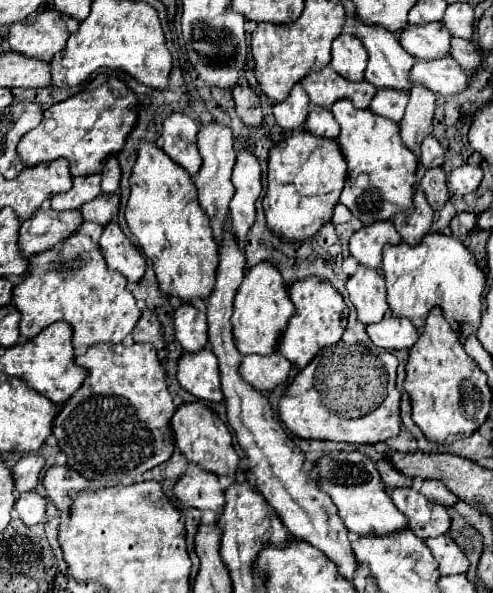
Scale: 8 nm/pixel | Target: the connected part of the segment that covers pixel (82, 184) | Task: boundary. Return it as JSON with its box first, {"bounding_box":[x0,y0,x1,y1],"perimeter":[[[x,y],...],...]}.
{"bounding_box":[51,174,101,212],"perimeter":[[[101,174],[77,176],[77,178],[73,178],[73,188],[69,192],[57,194],[51,198],[51,208],[57,212],[77,210],[99,194],[101,194]]]}

